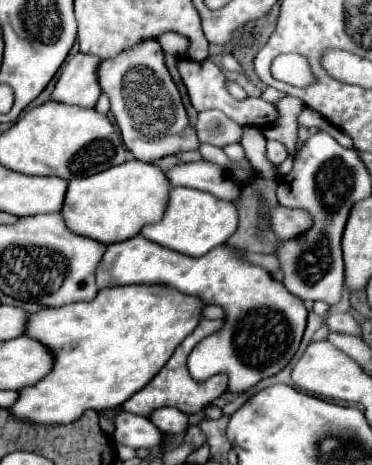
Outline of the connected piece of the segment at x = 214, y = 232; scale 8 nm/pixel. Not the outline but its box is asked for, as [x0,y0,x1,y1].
[140,187,238,257]

